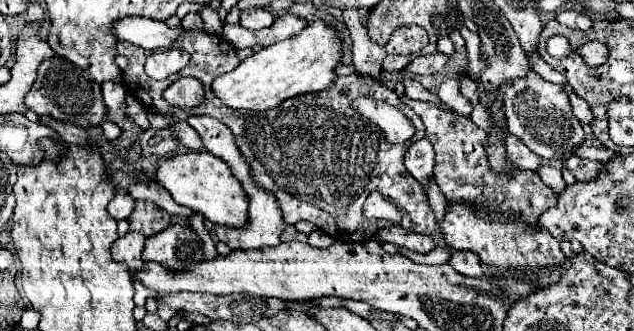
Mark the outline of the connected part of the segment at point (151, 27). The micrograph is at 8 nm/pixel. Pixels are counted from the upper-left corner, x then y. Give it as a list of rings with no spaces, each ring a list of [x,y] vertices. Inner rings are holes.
[[[129,16],[115,22],[113,32],[117,34],[119,40],[127,40],[147,50],[161,50],[161,48],[169,48],[177,38],[181,38],[185,30],[181,26],[169,28],[165,22],[159,20]]]

